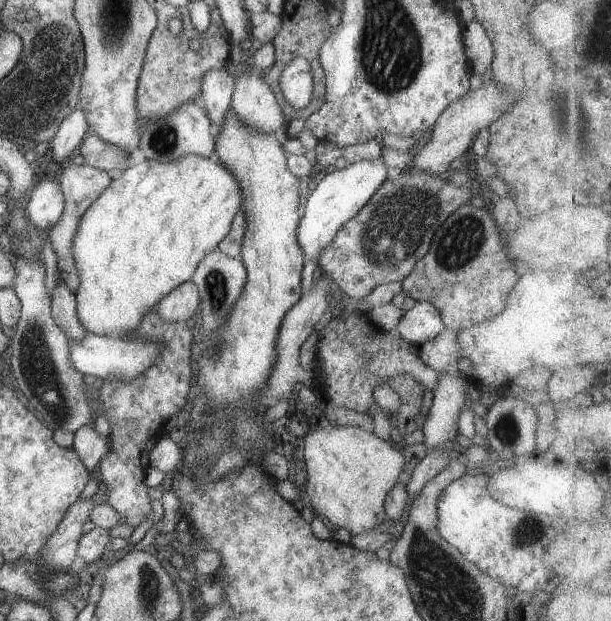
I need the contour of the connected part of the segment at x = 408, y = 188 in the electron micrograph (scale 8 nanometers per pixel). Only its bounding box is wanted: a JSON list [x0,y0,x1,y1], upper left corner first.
[319,169,472,299]

